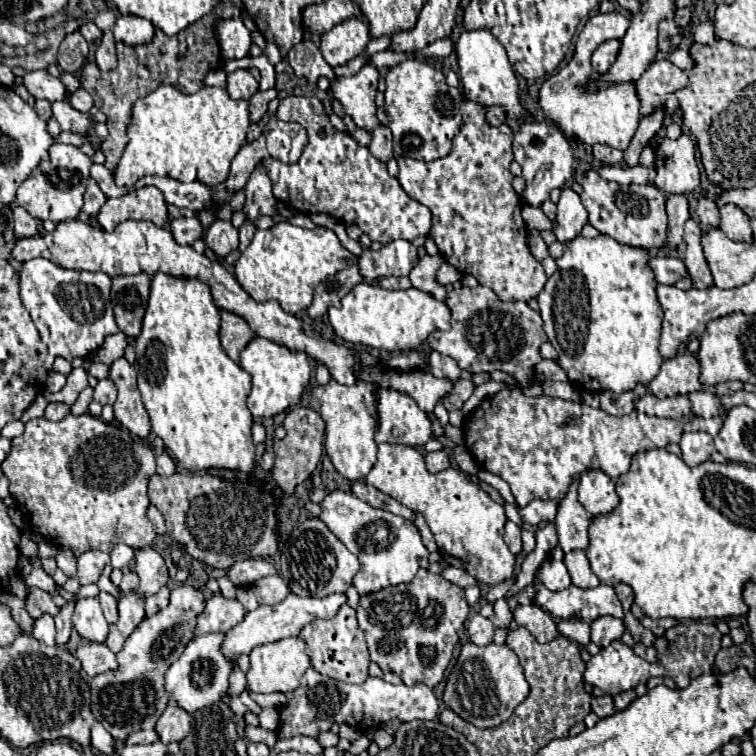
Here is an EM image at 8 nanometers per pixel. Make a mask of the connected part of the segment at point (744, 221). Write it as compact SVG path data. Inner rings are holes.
M726 204L720 208L720 226L718 228L732 240L738 240L738 242L752 240L750 218L734 204Z

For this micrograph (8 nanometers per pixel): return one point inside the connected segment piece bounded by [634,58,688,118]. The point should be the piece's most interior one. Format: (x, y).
(662, 77)

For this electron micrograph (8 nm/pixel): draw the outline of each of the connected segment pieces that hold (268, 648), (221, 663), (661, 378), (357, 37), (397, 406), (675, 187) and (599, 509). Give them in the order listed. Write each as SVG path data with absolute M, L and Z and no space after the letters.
M286 638L272 644L258 646L250 652L250 670L246 672L248 692L272 694L272 692L292 692L300 686L304 672L310 668L310 658L304 652L300 638Z
M210 632L196 636L186 646L182 656L176 662L172 662L170 668L166 670L166 692L170 694L172 700L176 700L178 706L182 706L190 714L222 702L228 690L228 678L236 666L236 658L226 658L222 654L222 640L224 632Z
M678 354L672 360L664 360L660 374L648 384L648 388L658 398L706 390L700 382L698 358L692 354Z
M348 18L322 34L320 50L324 60L336 68L360 56L370 42L370 30L362 18Z
M378 388L378 430L374 440L378 444L408 444L422 448L432 440L432 420L418 408L416 400L404 392Z
M688 132L680 138L664 138L656 148L654 184L668 194L690 194L700 186L700 168L696 162L696 144Z
M588 470L578 486L578 502L588 514L604 516L620 504L620 498L610 476L606 476L602 470Z

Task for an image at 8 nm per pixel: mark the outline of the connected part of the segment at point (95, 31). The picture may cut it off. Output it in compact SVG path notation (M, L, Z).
M94 22L82 24L82 26L80 26L80 34L86 38L86 42L88 42L88 44L92 44L92 42L96 42L96 40L100 40L100 38L102 38L102 30L100 30Z

